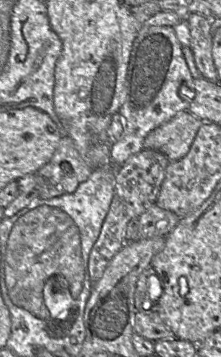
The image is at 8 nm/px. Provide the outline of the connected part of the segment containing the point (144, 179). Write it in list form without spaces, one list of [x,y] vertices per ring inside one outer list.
[[[143,149],[132,155],[123,165],[116,169],[114,196],[110,209],[103,222],[100,235],[93,245],[88,259],[88,274],[95,284],[103,275],[112,258],[125,244],[125,228],[134,218],[139,218],[150,206],[156,203],[168,158],[159,151]]]

